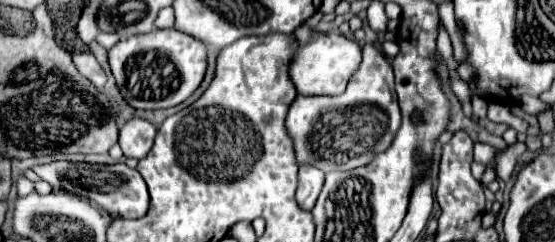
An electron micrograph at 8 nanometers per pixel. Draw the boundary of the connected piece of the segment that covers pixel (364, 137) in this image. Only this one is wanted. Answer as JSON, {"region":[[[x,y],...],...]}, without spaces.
{"region":[[[373,45],[363,47],[363,63],[359,71],[353,75],[353,79],[347,85],[347,91],[339,97],[305,97],[299,95],[287,113],[287,131],[295,141],[295,153],[297,161],[311,163],[329,171],[351,171],[357,167],[363,167],[375,159],[377,153],[383,153],[387,147],[391,147],[391,141],[395,139],[395,133],[401,125],[401,109],[395,92],[394,72],[390,61],[381,55]]]}

